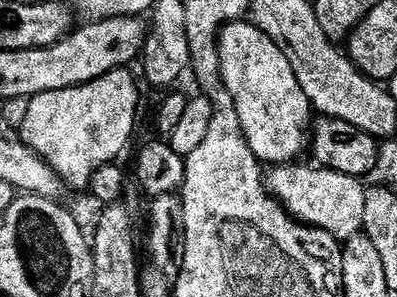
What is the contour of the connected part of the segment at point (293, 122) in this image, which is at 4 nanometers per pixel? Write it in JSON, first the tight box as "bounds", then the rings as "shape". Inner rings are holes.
{"bounds":[219,20,313,164],"shape":[[[250,20],[231,22],[219,31],[219,74],[223,78],[223,86],[229,92],[229,96],[235,105],[237,120],[241,120],[243,139],[249,144],[251,151],[259,157],[260,163],[268,164],[291,164],[296,161],[299,153],[304,153],[309,142],[309,127],[313,122],[311,102],[301,92],[301,84],[297,84],[297,76],[293,76],[293,64],[257,28]]]}

